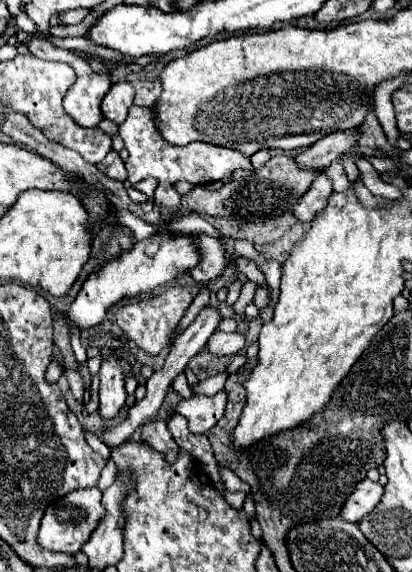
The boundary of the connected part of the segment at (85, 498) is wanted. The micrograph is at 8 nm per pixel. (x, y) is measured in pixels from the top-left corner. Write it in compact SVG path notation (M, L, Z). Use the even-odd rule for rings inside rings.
M98 487L92 489L80 489L64 495L62 499L54 501L48 505L42 521L40 521L40 531L38 531L38 545L48 549L48 551L62 551L62 553L78 553L82 545L88 541L92 529L96 529L100 517L104 515L104 509L100 505L102 493Z

